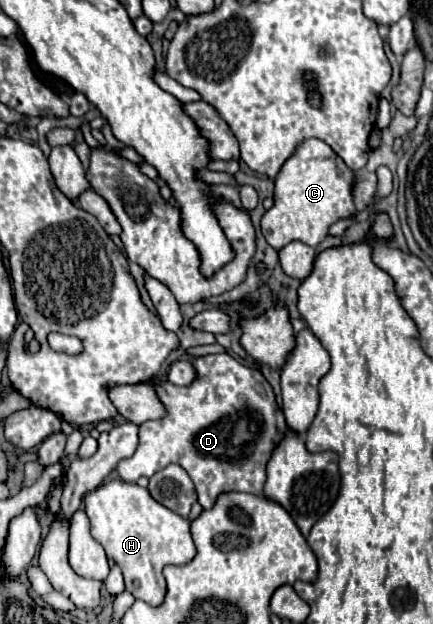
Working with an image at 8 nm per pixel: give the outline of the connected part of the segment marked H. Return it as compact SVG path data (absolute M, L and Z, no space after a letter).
M109 481L87 493L83 503L91 521L91 535L103 545L107 557L121 567L125 589L149 605L163 605L167 593L163 567L185 565L197 553L189 533L189 521L157 503L149 491L137 483Z

